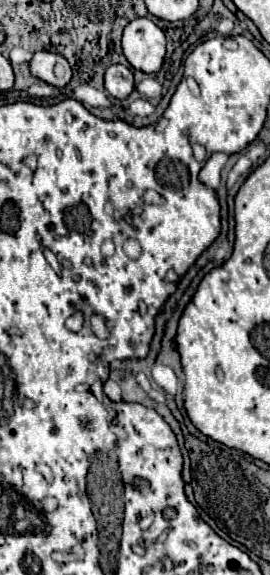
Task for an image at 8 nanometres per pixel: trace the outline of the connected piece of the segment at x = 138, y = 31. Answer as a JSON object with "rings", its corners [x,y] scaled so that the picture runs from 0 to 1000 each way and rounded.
{"rings":[[[496,33],[459,47],[452,85],[496,120],[585,127],[615,92],[615,64],[563,33]]]}

